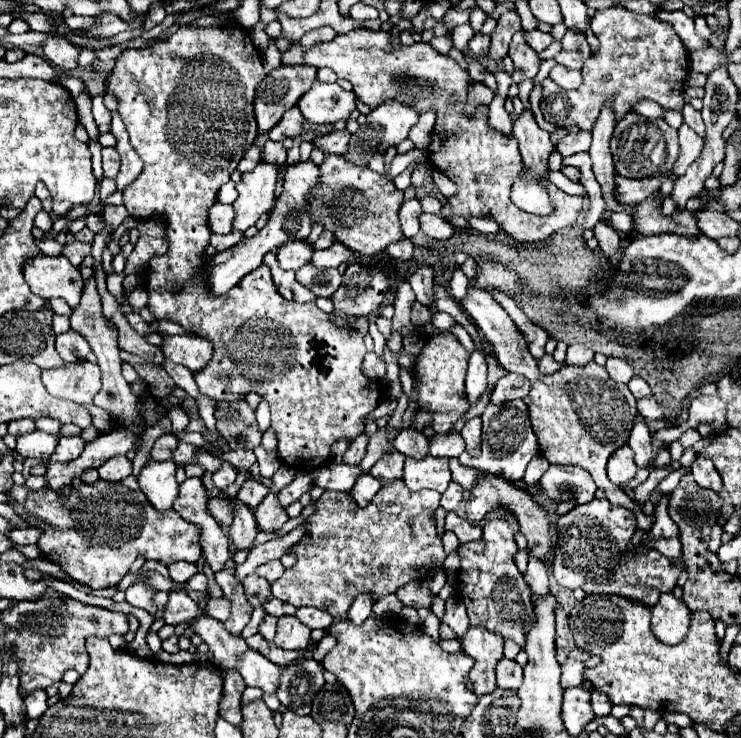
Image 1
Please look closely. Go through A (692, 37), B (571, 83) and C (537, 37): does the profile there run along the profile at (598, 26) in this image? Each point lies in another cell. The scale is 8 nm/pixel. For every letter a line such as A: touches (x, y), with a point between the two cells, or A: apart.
A: touches (674, 30)
B: touches (567, 89)
C: apart

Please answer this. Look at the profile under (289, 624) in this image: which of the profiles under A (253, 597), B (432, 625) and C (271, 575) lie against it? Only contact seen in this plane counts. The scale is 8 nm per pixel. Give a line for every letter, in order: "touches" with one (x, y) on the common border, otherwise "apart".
A: apart
B: apart
C: apart

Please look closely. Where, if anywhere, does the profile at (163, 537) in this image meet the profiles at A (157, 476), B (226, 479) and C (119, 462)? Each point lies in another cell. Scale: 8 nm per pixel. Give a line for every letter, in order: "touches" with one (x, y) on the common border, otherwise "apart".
A: touches (151, 503)
B: apart
C: touches (110, 481)

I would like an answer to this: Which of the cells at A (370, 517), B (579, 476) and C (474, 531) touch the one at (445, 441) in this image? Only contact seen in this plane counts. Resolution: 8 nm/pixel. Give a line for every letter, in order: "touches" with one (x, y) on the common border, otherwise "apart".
A: apart
B: apart
C: apart

